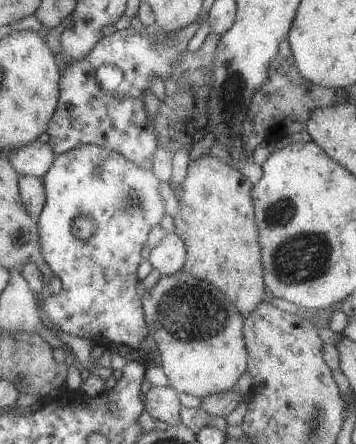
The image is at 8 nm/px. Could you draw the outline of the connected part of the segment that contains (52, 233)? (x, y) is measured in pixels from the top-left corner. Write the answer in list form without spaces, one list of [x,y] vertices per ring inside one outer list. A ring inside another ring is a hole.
[[[98,145],[77,146],[72,151],[58,154],[54,165],[43,178],[46,185],[47,203],[39,218],[42,252],[52,272],[63,285],[57,295],[40,299],[40,305],[52,327],[76,337],[92,341],[106,348],[126,345],[144,353],[144,362],[154,362],[154,348],[143,347],[148,334],[146,321],[141,307],[141,296],[136,293],[138,281],[136,269],[140,261],[140,251],[147,243],[152,227],[159,225],[165,214],[164,201],[158,193],[160,182],[151,169],[136,167],[126,156],[118,151],[104,149]],[[78,215],[88,215],[96,229],[86,241],[72,235],[72,219]]]

